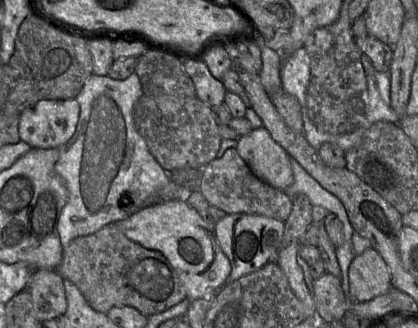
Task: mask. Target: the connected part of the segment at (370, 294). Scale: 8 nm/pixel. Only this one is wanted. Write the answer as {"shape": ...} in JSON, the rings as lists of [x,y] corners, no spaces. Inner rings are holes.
{"shape":[[[369,248],[354,257],[349,267],[349,288],[356,302],[369,301],[391,290],[389,268],[377,250]]]}

